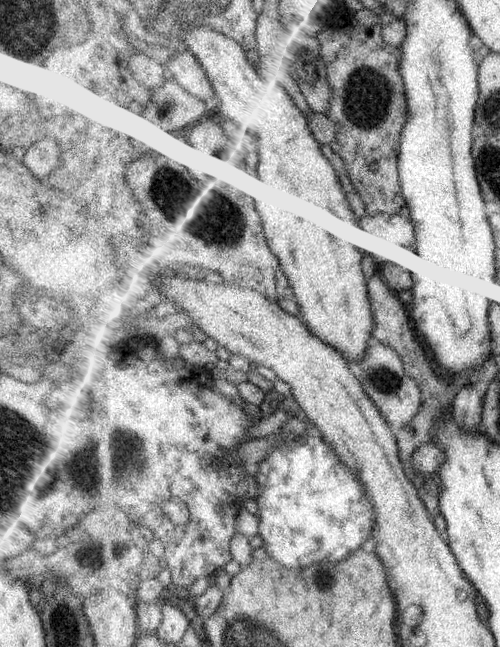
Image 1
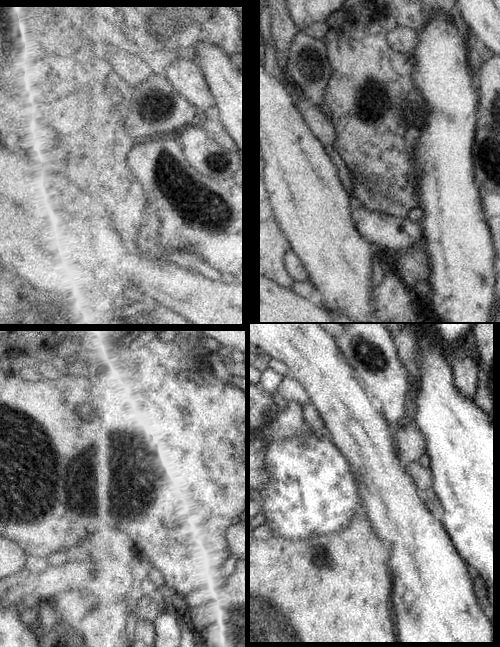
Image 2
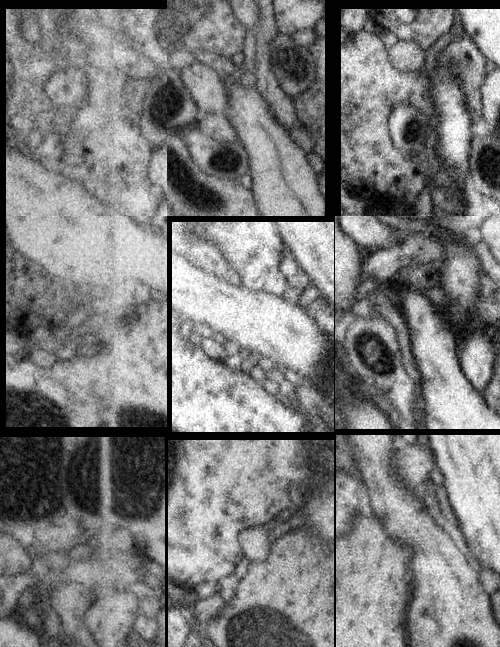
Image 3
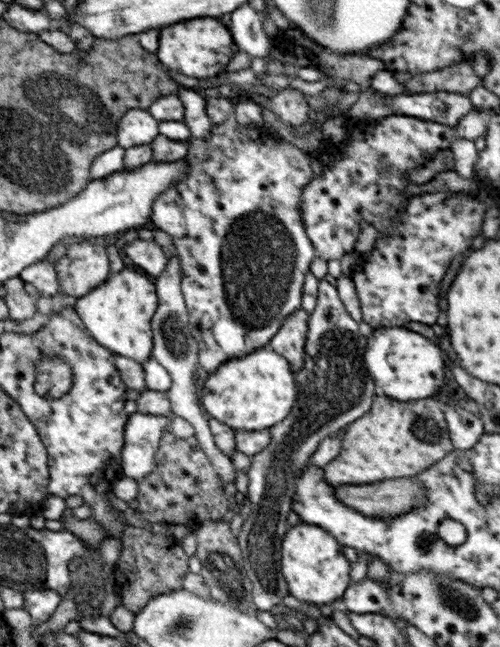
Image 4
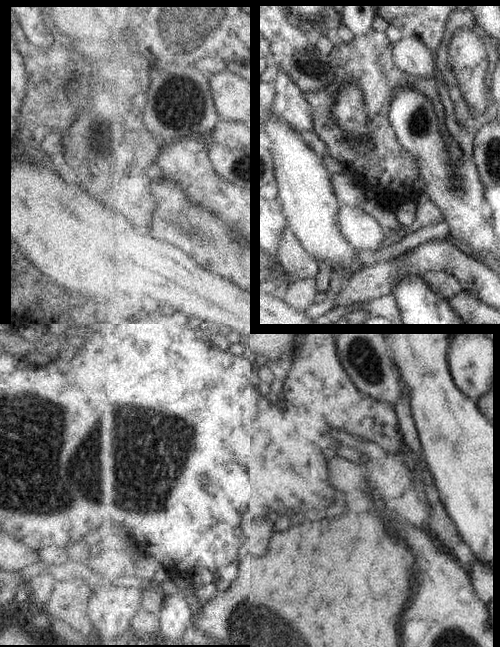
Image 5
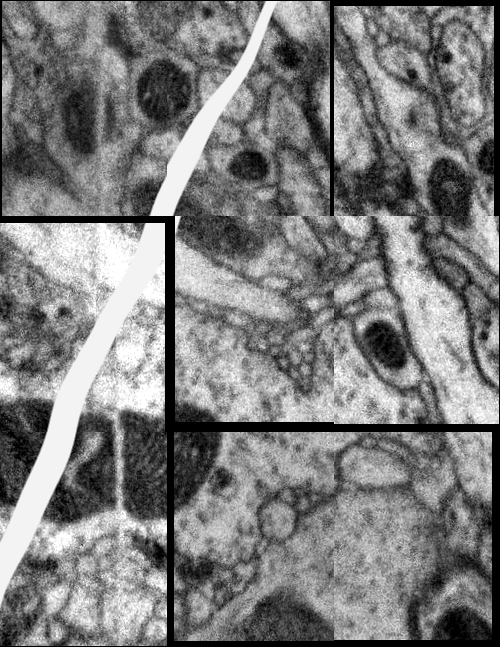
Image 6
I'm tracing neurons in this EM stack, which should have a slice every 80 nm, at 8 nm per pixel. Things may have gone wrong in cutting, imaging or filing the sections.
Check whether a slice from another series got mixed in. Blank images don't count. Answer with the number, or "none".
4

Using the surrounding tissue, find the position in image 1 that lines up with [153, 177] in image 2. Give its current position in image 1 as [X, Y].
[157, 190]

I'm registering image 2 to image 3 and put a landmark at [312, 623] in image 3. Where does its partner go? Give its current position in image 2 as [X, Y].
[302, 604]

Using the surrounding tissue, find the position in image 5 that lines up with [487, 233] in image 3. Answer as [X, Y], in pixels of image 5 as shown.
[495, 242]

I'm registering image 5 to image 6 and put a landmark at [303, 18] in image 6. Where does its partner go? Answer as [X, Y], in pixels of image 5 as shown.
[313, 23]

